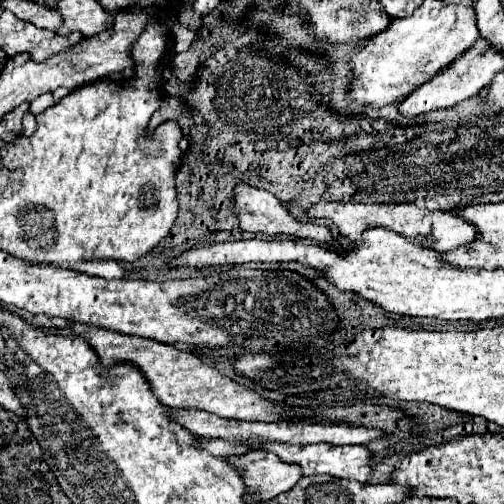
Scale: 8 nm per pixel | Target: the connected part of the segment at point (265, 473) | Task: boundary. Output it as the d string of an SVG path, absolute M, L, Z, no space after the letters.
M255 449L247 455L229 459L233 467L243 471L243 479L251 499L269 501L285 491L289 491L301 477L303 469L295 463L285 463L271 451Z

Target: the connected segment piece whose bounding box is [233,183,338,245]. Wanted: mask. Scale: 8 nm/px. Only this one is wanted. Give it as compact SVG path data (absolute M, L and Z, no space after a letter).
M239 183L233 191L233 199L235 199L235 213L239 217L239 227L243 231L251 233L264 233L265 235L277 235L277 233L285 233L285 235L293 235L293 237L310 239L315 243L323 243L323 245L337 245L337 241L333 238L330 230L325 225L316 225L311 221L299 221L295 219L289 209L269 191L263 189L255 189L251 185Z

